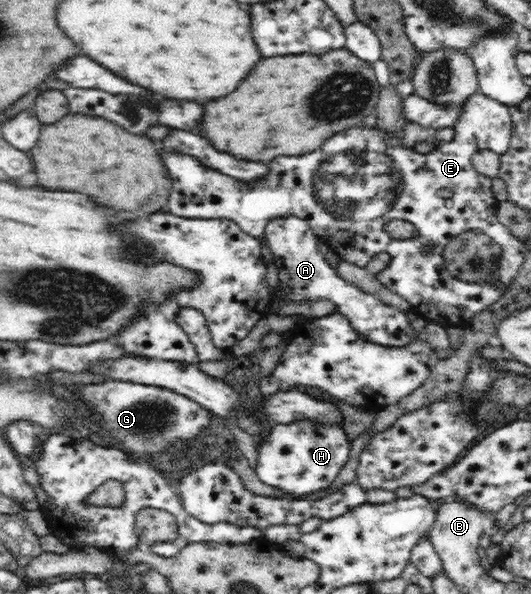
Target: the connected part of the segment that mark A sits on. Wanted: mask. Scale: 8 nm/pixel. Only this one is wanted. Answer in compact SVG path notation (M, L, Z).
M297 215L275 217L267 221L264 235L276 260L280 283L290 289L284 301L301 301L301 299L333 301L337 311L349 319L360 336L373 343L405 347L417 340L423 340L428 344L424 339L424 331L417 331L411 327L405 316L406 312L381 301L378 295L367 293L337 275L336 269L327 263L317 249L317 243L321 239L313 233L303 218Z

